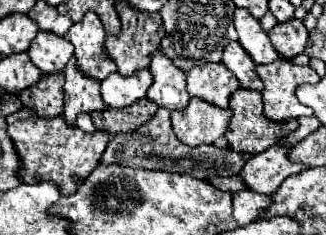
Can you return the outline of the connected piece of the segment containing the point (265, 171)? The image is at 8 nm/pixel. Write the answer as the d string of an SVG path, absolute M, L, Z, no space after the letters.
M273 145L267 151L253 155L239 173L245 187L255 191L255 193L273 195L273 191L277 191L277 187L289 175L301 173L307 169L303 163L289 161L287 153L289 153L289 149Z

